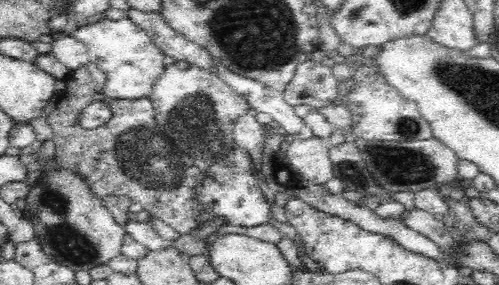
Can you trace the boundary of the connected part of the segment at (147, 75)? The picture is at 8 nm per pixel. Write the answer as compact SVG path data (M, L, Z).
M128 16L116 22L104 18L97 23L78 27L74 36L86 43L90 63L107 75L105 93L108 96L126 101L151 100L156 83L164 76L167 65L164 64L164 53L143 28Z

